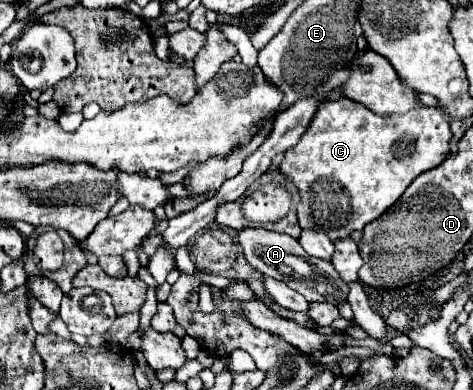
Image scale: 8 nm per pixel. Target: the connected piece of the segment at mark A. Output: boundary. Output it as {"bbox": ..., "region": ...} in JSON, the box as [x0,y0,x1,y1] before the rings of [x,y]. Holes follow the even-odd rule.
{"bbox":[238,227,348,303],"region":[[[244,227],[238,231],[238,243],[242,247],[242,253],[246,257],[246,261],[256,269],[262,271],[264,275],[274,275],[274,279],[284,281],[290,289],[298,291],[300,295],[304,295],[308,301],[328,301],[328,303],[340,303],[346,301],[348,295],[348,285],[340,279],[340,275],[336,273],[336,269],[332,267],[332,263],[310,257],[298,243],[298,239],[286,235],[286,233],[276,233],[276,231],[268,231],[262,227]],[[304,261],[310,263],[310,271],[306,269]]]}

